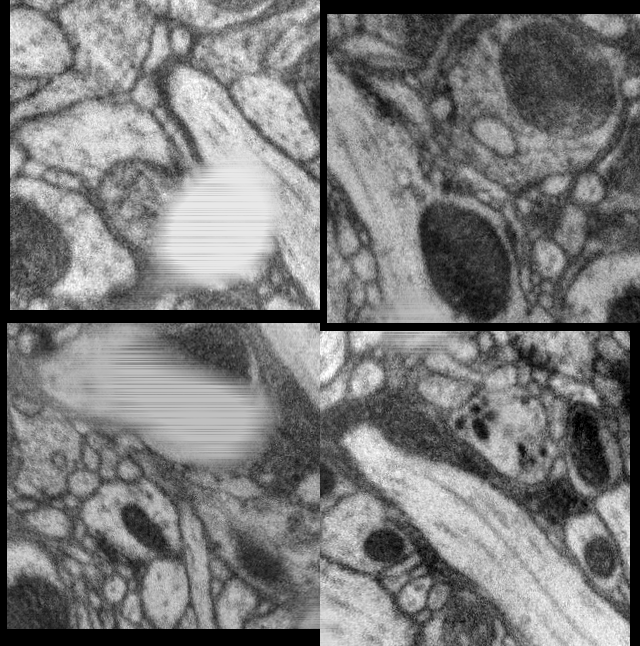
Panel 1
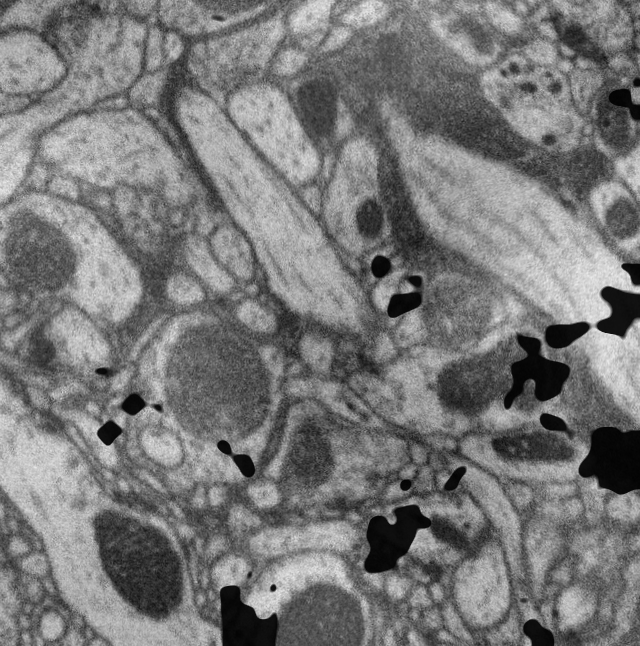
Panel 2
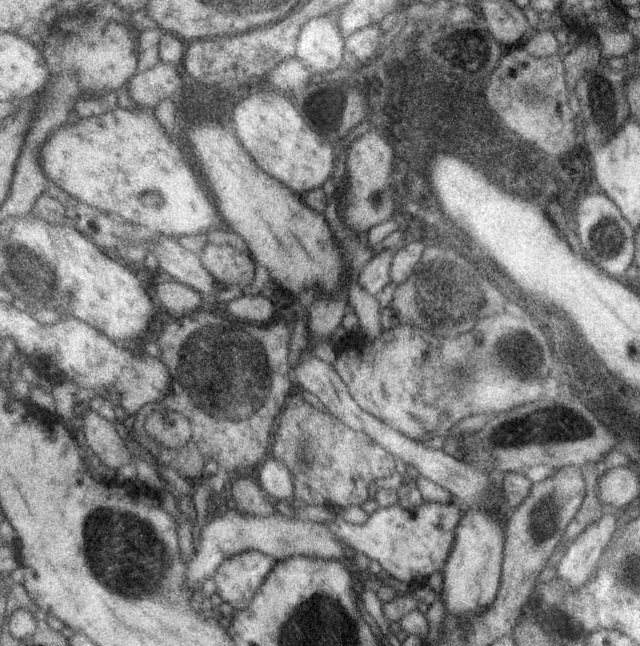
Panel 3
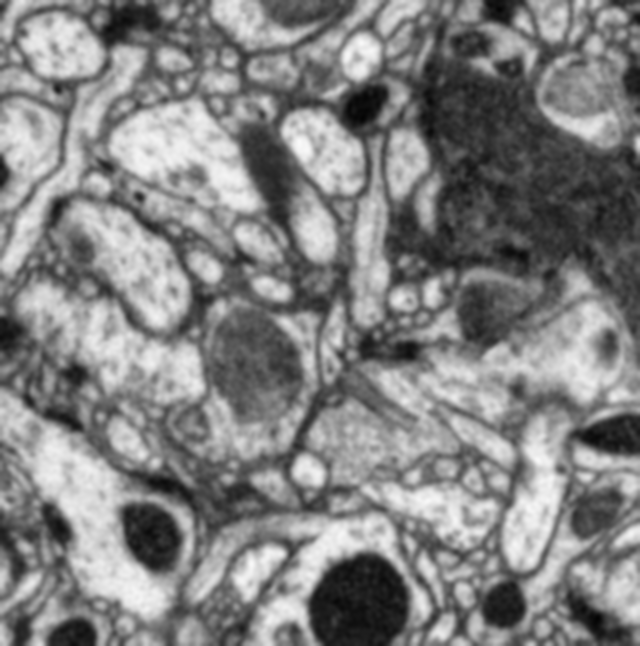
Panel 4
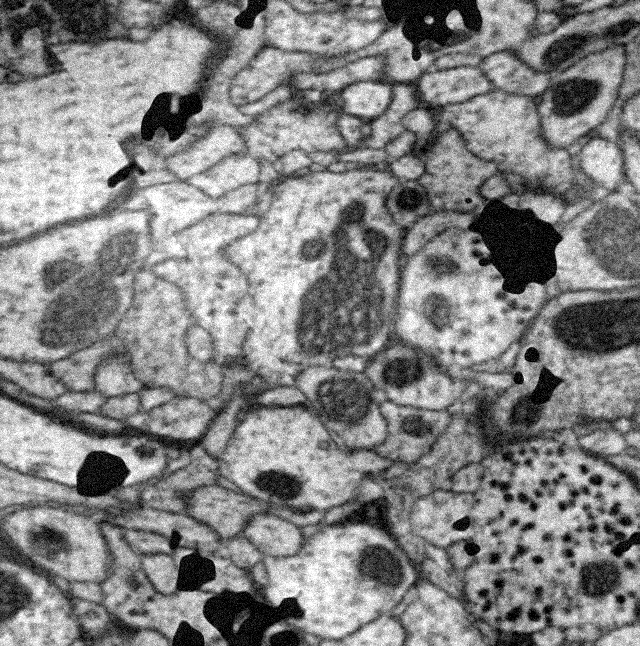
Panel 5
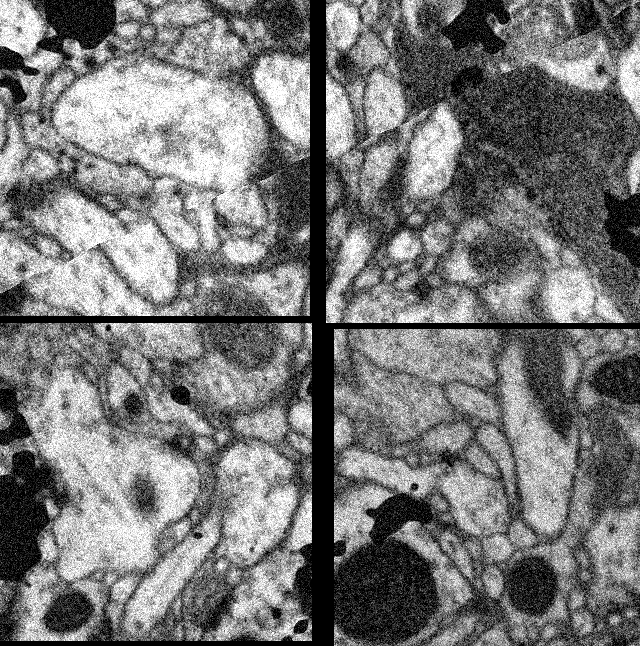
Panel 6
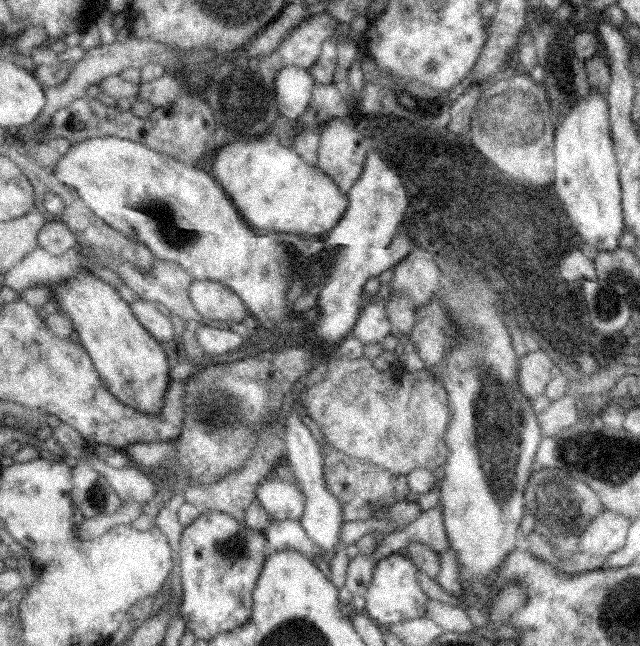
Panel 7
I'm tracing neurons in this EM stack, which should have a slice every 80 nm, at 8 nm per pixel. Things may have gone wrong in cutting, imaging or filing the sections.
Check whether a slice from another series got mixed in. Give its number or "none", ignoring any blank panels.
5

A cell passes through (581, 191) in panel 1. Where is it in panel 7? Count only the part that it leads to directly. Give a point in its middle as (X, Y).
(284, 501)

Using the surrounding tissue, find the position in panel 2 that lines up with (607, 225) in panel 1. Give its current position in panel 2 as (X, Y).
(280, 533)

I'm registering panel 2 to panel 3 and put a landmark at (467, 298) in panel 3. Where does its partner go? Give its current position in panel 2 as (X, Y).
(474, 312)

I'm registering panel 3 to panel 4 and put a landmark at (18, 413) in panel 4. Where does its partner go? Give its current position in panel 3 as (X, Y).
(3, 420)

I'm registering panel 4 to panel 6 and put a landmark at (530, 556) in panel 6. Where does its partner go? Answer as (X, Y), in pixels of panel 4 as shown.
(505, 578)

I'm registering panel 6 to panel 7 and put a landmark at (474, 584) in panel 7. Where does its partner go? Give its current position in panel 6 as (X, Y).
(542, 502)

